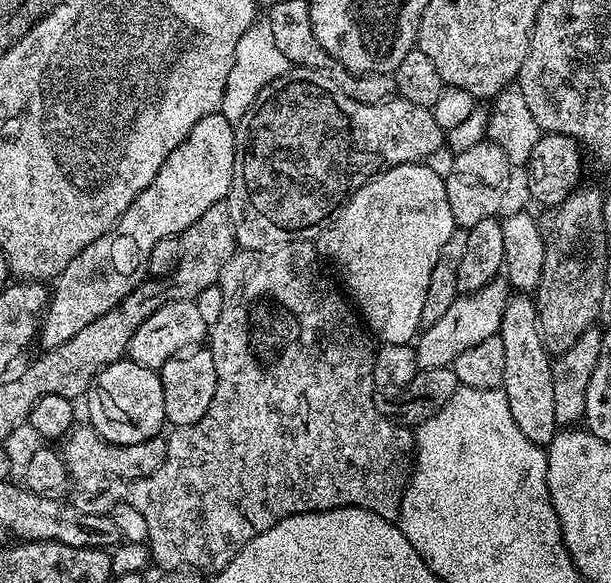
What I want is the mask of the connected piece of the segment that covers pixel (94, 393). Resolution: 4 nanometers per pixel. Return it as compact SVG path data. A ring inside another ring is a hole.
M130 360L109 364L91 381L85 395L89 424L104 442L118 446L137 444L160 433L165 426L165 392L161 392L158 373Z

